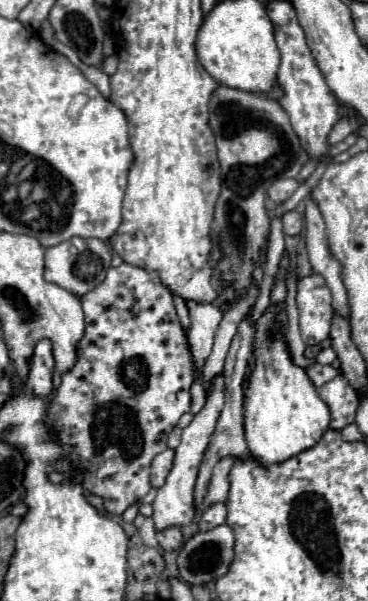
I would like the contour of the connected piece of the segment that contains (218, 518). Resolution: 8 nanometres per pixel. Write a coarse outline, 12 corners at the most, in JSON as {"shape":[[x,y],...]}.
{"shape":[[216,503],[204,509],[200,531],[226,523],[226,507]]}

